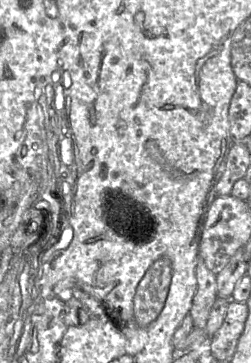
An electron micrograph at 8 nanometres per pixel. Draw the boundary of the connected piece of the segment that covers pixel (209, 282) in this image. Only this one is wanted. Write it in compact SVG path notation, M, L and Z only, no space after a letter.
M198 255L196 266L197 291L189 314L194 326L205 329L208 316L217 296L217 275L209 270L204 260Z

